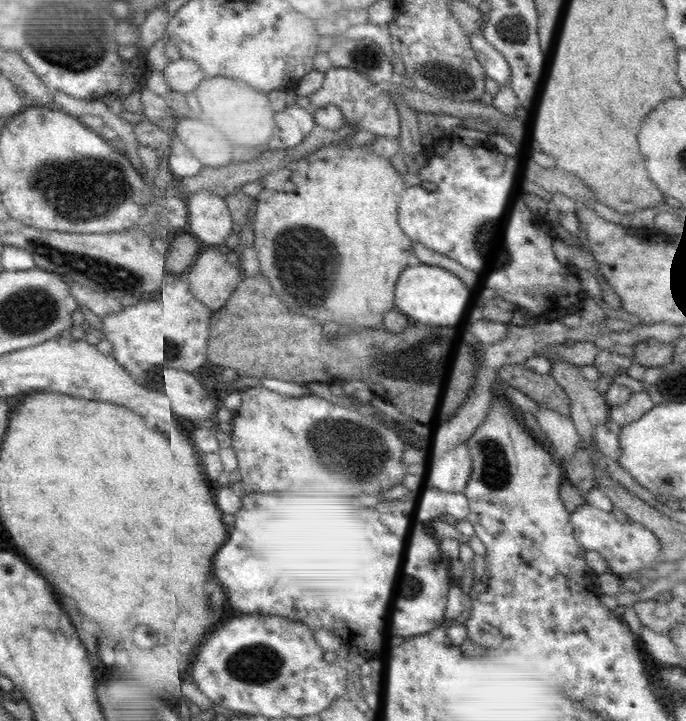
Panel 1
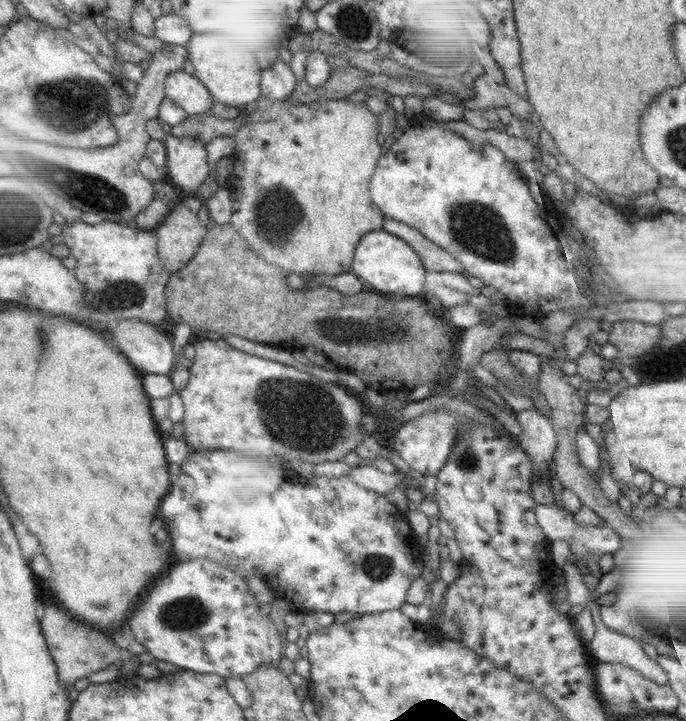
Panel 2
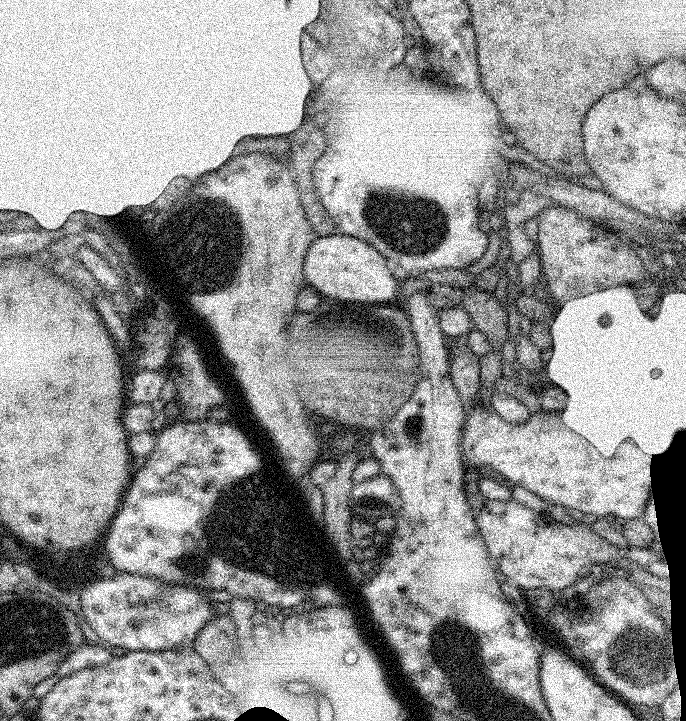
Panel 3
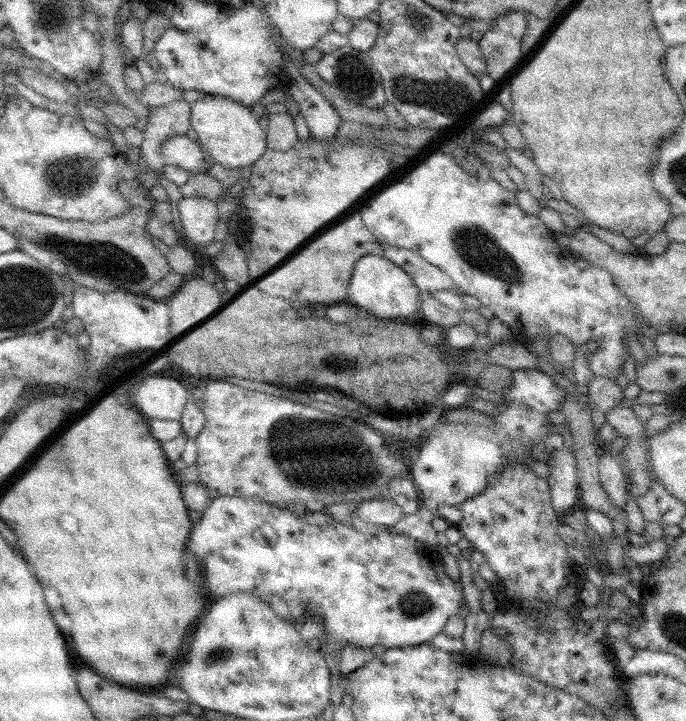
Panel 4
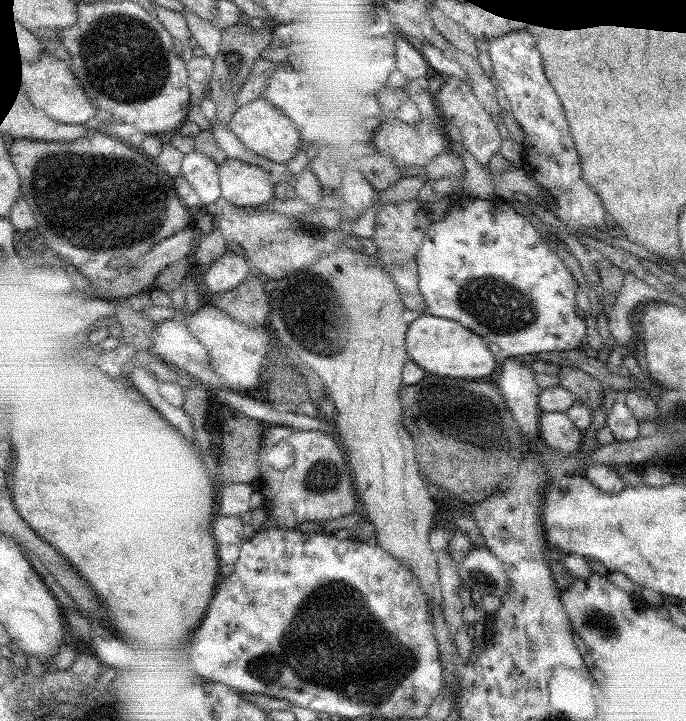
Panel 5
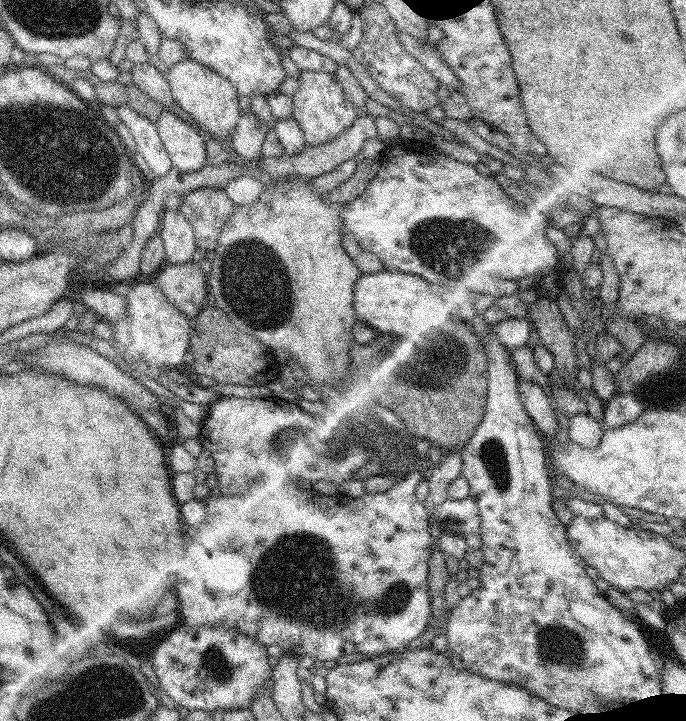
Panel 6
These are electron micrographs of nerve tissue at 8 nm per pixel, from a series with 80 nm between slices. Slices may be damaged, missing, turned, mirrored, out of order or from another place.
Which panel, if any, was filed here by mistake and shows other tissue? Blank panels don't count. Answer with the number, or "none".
none

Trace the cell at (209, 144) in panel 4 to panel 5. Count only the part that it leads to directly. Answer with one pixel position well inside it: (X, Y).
(260, 126)

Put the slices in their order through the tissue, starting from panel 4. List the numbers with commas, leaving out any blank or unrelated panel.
4, 2, 1, 6, 3, 5

